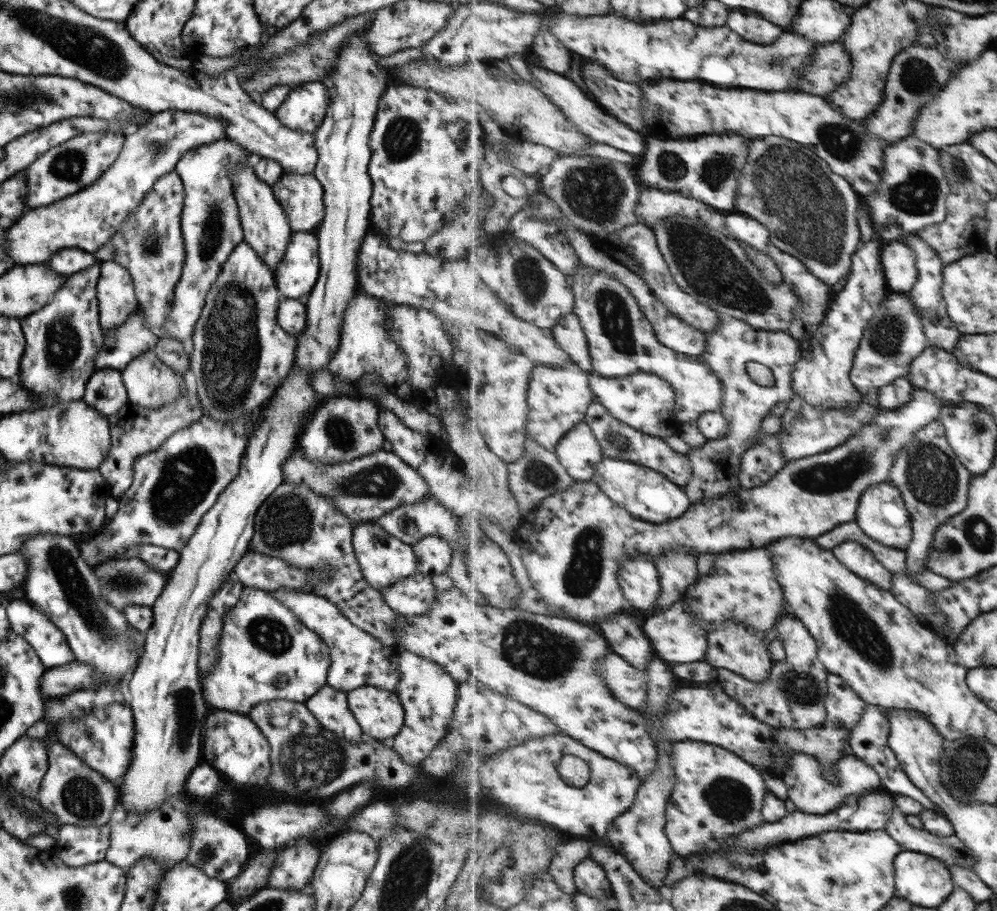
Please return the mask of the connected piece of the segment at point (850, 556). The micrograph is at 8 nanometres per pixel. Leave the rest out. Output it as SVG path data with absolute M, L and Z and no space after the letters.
M849 539L832 551L842 563L845 563L845 566L848 566L861 578L883 587L885 590L892 590L894 573L885 568L884 563L864 544Z

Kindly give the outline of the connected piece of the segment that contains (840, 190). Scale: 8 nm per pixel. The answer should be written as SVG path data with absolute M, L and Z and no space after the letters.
M773 135L754 139L750 143L748 164L740 178L741 198L737 198L739 210L769 226L773 236L777 236L771 238L772 243L787 254L799 258L822 282L832 286L841 278L849 277L852 272L852 258L862 246L857 224L859 208L864 204L862 194L856 191L848 179L837 174L816 151L800 142Z

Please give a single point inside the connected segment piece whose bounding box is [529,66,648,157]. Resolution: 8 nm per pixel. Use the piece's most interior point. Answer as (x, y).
(589, 117)

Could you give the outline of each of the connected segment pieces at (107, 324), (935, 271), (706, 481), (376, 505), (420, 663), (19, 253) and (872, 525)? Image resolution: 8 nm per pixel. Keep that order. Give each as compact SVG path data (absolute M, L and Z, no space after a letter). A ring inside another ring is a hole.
M101 262L96 284L99 325L103 331L121 327L138 308L131 277L115 262Z
M917 232L903 236L903 239L915 250L917 269L919 270L918 282L913 290L909 292L909 298L913 300L913 304L920 310L921 322L924 323L924 332L931 344L952 353L956 349L962 333L949 317L948 307L944 298L944 269L948 264L945 264L941 256L937 255L936 250L929 246L928 242L925 242Z
M723 315L720 317L719 328L706 332L708 350L702 354L702 358L720 375L721 382L724 382L725 406L721 406L720 411L729 421L731 434L728 440L707 440L702 447L687 453L694 476L684 490L692 499L692 505L732 496L742 488L737 474L741 470L744 452L752 447L750 440L753 436L761 432L765 416L771 414L779 402L789 403L794 397L793 371L802 355L800 342L787 332L757 330L743 320ZM749 362L761 362L769 366L779 386L757 386L747 374Z
M296 447L286 458L282 474L285 483L305 483L314 493L329 497L334 507L353 524L370 522L402 504L421 502L430 496L425 479L396 454L382 448L349 462L318 464L305 458Z
M403 650L398 651L397 670L400 677L395 694L403 707L404 721L399 733L393 737L391 749L401 758L401 762L418 767L445 736L448 721L456 706L458 683L436 662Z
M164 110L163 112L152 113L149 120L141 127L131 129L124 134L124 141L121 145L120 151L117 153L115 160L108 166L107 169L101 173L101 176L97 178L95 182L92 182L85 189L78 190L75 194L70 194L61 200L52 202L51 204L45 206L39 206L33 209L27 209L21 216L8 228L6 229L6 252L5 256L9 258L9 262L12 262L12 266L27 266L27 264L45 264L48 260L48 257L56 254L58 250L66 248L74 248L85 251L87 253L93 253L95 250L99 250L111 237L112 234L116 233L116 230L120 228L120 224L128 217L135 209L136 206L139 206L139 203L142 201L142 198L145 198L145 195L152 189L152 186L156 183L156 180L162 175L171 172L175 168L175 163L180 159L180 156L192 148L197 148L204 144L212 143L218 138L223 138L224 136L224 126L219 118L211 118L207 114L201 114L199 112L183 111L183 110Z
M886 481L873 485L862 493L856 521L869 538L885 546L907 551L913 541L912 515L899 486L893 482Z

